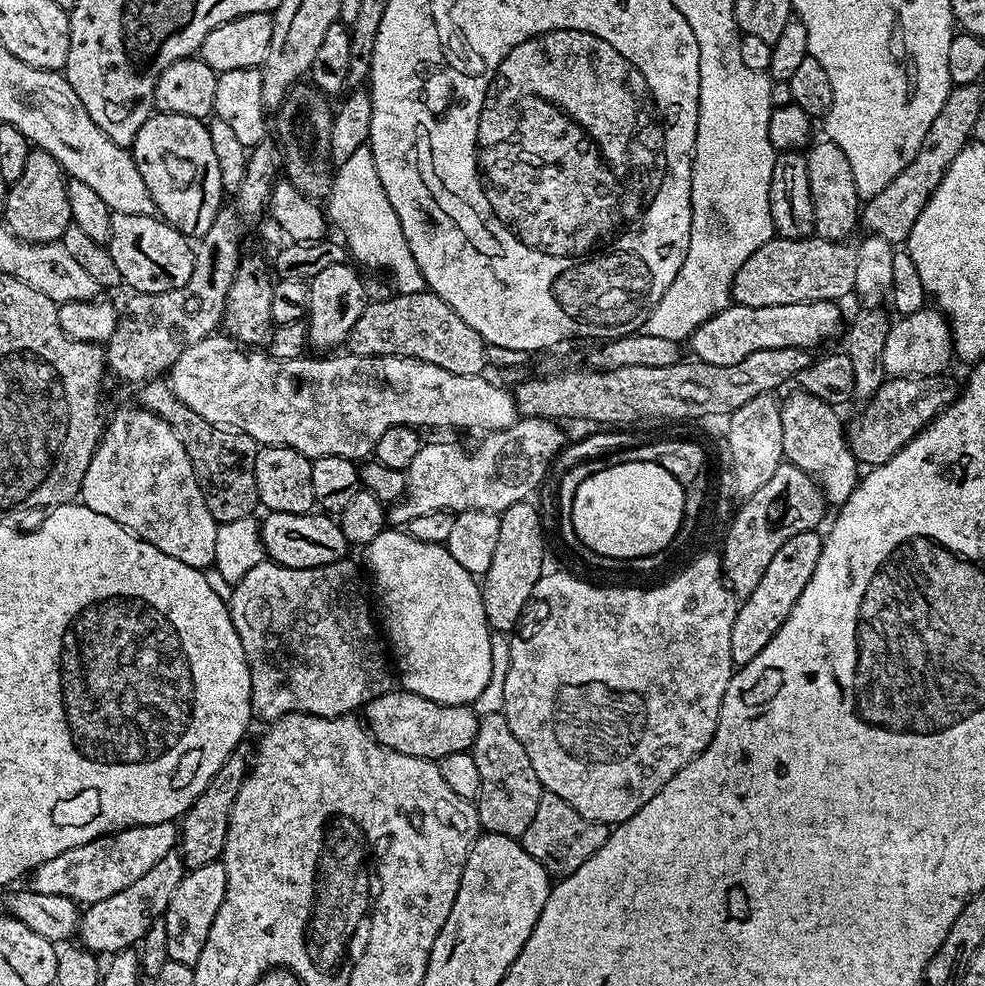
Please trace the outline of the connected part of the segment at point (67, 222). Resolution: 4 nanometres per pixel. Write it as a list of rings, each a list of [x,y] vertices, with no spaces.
[[[33,150],[26,158],[22,175],[11,181],[4,200],[3,223],[18,238],[31,244],[55,244],[63,241],[64,231],[73,224],[68,197],[68,180],[58,161],[49,153]]]

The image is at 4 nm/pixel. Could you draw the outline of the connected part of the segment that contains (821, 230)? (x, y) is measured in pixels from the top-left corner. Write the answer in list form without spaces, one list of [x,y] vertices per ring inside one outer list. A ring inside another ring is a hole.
[[[821,138],[814,144],[806,152],[806,174],[810,174],[815,235],[824,240],[847,241],[848,235],[858,228],[862,220],[862,197],[858,194],[858,186],[854,182],[854,170],[850,170],[850,161],[846,159],[846,154],[842,154],[842,149],[832,140]]]

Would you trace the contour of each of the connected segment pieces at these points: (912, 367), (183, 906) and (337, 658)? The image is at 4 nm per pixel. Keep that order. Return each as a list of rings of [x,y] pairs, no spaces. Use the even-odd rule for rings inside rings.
[[[932,306],[920,308],[908,316],[892,320],[886,334],[886,346],[882,346],[884,370],[889,377],[939,376],[951,360],[954,360],[952,330],[943,312]]]
[[[223,863],[198,866],[185,871],[182,882],[178,890],[174,890],[174,898],[170,898],[170,906],[162,917],[166,922],[168,959],[196,965],[198,954],[202,954],[202,946],[206,946],[206,938],[210,938],[210,926],[214,926],[218,906],[222,906],[225,894],[226,870]]]
[[[352,558],[317,568],[287,568],[271,562],[259,564],[236,583],[226,603],[234,630],[238,630],[238,638],[242,638],[242,650],[250,670],[252,710],[264,722],[295,712],[326,718],[347,716],[363,709],[374,698],[393,691],[394,672]]]

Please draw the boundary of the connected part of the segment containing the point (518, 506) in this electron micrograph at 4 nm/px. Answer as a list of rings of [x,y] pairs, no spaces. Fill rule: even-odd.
[[[524,501],[514,503],[502,512],[499,517],[497,545],[494,546],[493,561],[488,571],[480,580],[483,610],[489,629],[498,634],[511,633],[511,629],[519,620],[524,606],[535,595],[537,582],[543,576],[544,539],[546,533],[542,529],[541,513],[535,503]]]

